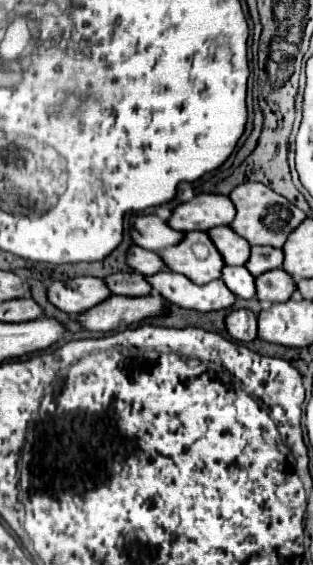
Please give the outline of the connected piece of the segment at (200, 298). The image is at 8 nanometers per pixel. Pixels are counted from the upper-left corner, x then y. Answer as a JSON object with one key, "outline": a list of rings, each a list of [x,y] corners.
{"outline":[[[172,270],[158,272],[146,278],[150,286],[160,292],[170,304],[198,310],[198,312],[212,312],[212,310],[228,310],[238,300],[222,280],[214,280],[210,284],[198,286],[182,274]]]}

